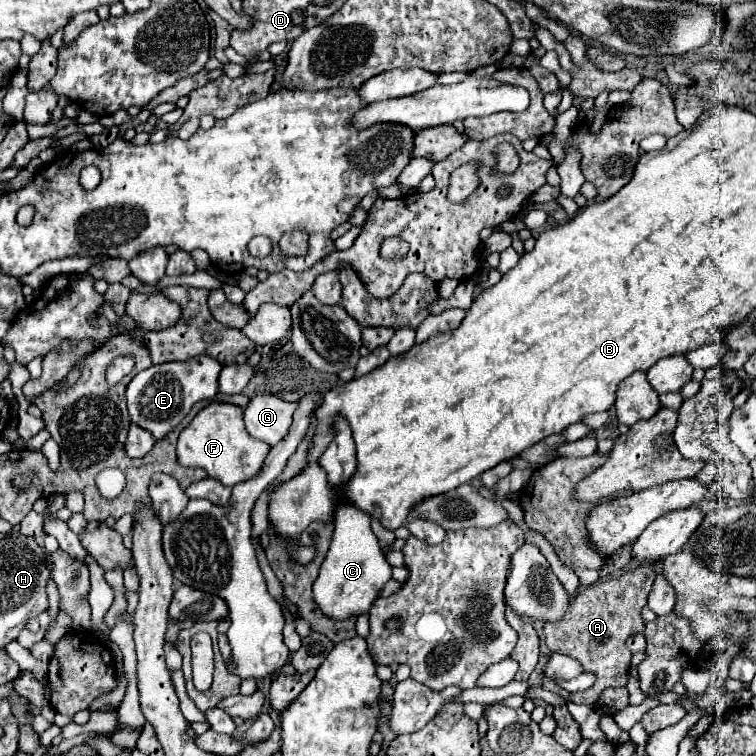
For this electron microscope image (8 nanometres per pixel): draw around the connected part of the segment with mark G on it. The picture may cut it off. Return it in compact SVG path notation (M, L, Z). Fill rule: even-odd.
M257 395L245 409L245 427L253 437L269 445L277 445L285 433L289 433L295 411L297 403L289 403L273 395Z

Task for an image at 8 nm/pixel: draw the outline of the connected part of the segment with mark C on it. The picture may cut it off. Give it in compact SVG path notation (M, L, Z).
M339 499L333 513L333 539L327 557L321 565L319 577L313 583L313 595L321 611L333 619L367 613L373 599L377 599L385 581L391 579L391 565L387 563L379 539L371 531L371 517L353 503Z

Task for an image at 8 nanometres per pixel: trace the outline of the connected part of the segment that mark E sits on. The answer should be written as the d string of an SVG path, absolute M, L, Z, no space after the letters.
M195 357L189 361L173 361L151 365L149 369L137 373L127 385L127 407L131 423L149 431L155 441L167 437L191 411L197 401L211 401L217 395L217 379L221 373L221 365L213 357Z

